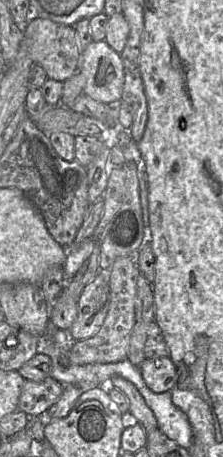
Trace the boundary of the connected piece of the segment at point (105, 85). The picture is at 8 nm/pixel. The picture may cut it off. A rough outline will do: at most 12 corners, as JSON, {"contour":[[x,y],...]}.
{"contour":[[105,40],[83,50],[84,94],[123,102],[123,62]]}

